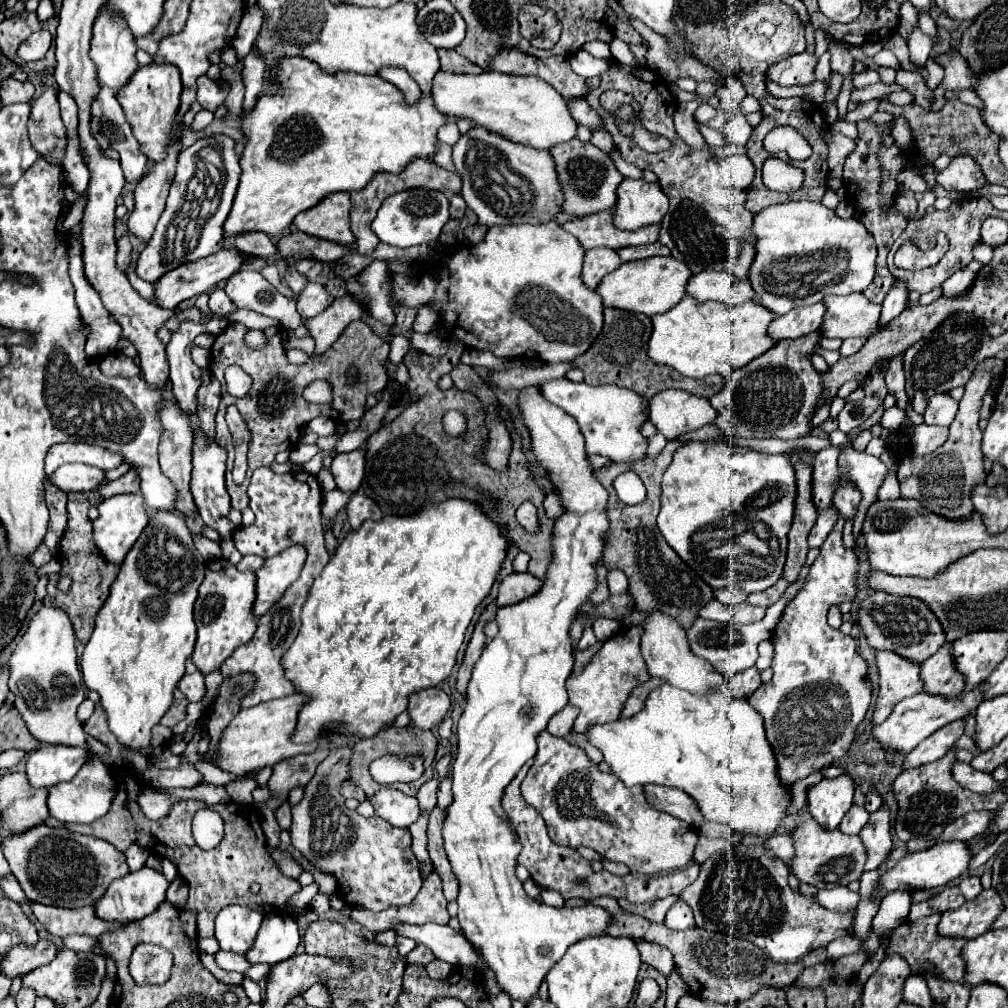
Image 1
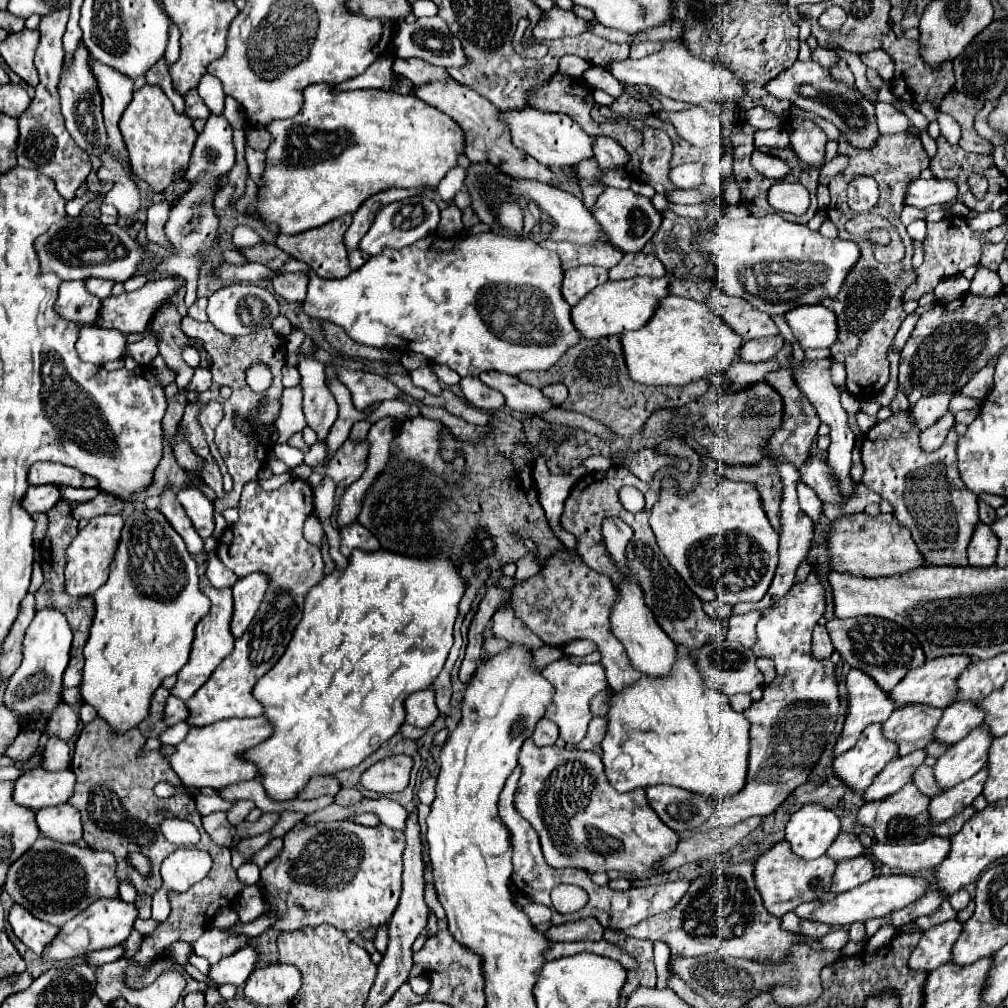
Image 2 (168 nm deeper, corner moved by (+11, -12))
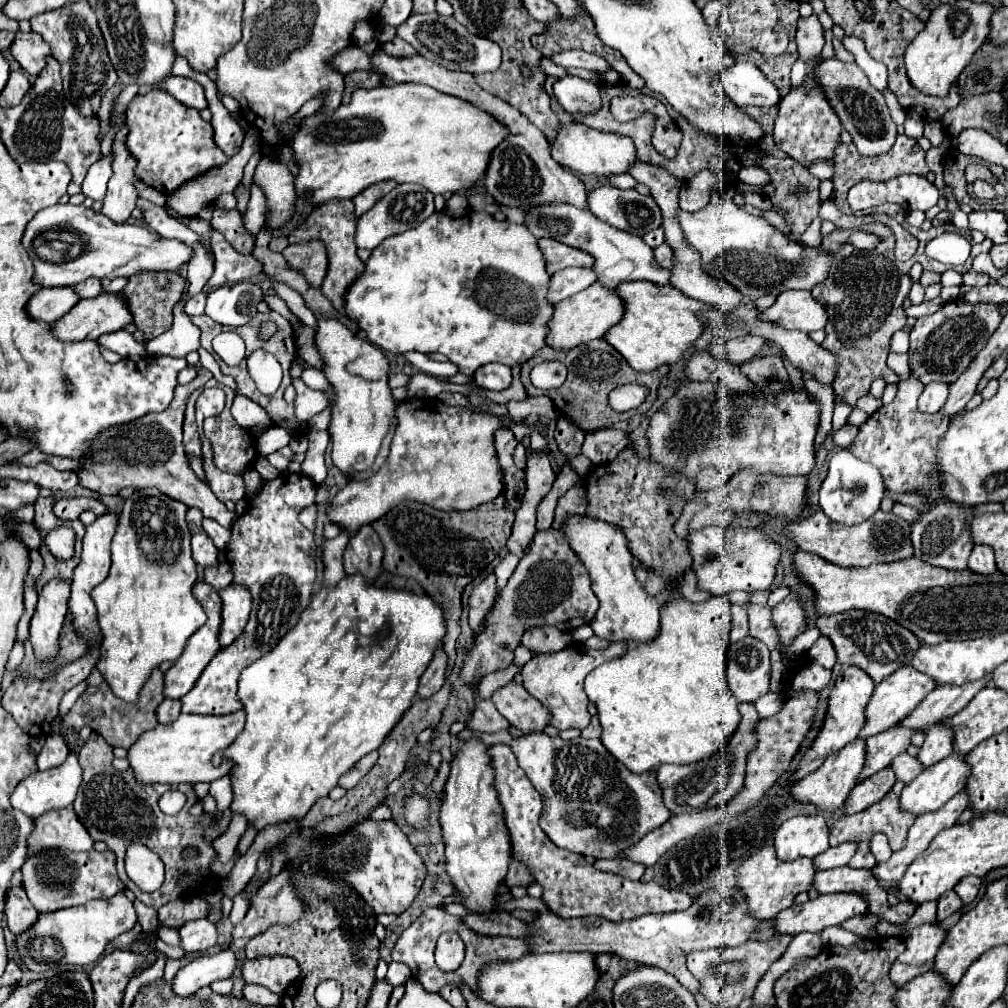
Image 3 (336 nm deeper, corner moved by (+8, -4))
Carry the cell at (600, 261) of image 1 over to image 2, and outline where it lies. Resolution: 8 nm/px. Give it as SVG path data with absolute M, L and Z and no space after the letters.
M577 266L567 270L563 278L563 298L575 306L587 292L591 292L595 286L609 280L609 272L605 268L593 268L593 266Z

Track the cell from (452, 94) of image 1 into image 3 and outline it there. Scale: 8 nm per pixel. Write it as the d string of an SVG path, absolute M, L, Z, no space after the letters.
M564 124L560 130L560 136L552 144L552 156L558 164L572 172L588 174L588 176L616 176L630 170L630 166L636 162L636 148L630 138L624 138L620 134L604 134L598 130L588 128L586 124Z

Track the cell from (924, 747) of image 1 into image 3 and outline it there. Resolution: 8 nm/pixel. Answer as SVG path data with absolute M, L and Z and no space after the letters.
M884 768L884 770L876 772L874 776L866 778L864 782L856 784L854 790L850 792L848 800L844 802L844 814L852 816L852 814L858 814L858 812L866 810L868 806L880 802L880 798L884 794L888 794L888 790L892 788L894 782L896 782L896 776L894 776L892 768Z

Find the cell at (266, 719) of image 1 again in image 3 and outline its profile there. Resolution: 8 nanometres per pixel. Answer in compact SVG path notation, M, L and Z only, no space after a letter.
M234 712L228 716L196 716L180 714L176 722L164 726L158 724L154 730L144 732L128 750L128 762L134 770L138 784L194 784L194 782L214 782L226 776L232 762L224 760L218 766L212 764L212 756L218 750L228 748L236 736L244 730L246 714Z

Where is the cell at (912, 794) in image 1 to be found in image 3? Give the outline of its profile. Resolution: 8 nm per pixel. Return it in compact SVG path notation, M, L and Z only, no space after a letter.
M896 782L892 786L892 790L876 806L870 806L864 812L858 812L854 816L842 816L842 818L838 818L830 826L830 846L838 846L842 842L856 842L858 844L856 854L852 856L852 860L848 862L848 866L852 866L852 868L868 868L868 870L874 868L876 858L870 852L870 838L874 834L878 834L878 832L882 832L882 834L888 836L888 842L890 842L892 850L904 848L906 834L908 834L910 826L914 824L914 816L908 814L908 812L904 812L904 810L900 810L900 792L902 792L902 788L904 788L904 782Z

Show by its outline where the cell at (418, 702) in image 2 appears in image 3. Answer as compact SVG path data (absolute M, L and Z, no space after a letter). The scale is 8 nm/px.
M438 648L430 666L426 668L426 672L420 678L420 686L418 686L418 698L430 698L432 694L436 694L444 680L446 680L446 666L448 666L448 656L444 652L444 648Z

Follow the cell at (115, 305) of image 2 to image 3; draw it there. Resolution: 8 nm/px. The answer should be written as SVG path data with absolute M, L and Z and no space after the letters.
M100 294L90 300L80 300L52 328L58 340L82 342L98 340L102 334L122 330L130 322L132 316L120 294Z

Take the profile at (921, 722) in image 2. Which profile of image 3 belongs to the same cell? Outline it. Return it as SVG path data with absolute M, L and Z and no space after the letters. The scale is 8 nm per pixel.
M892 726L876 736L870 736L866 740L866 762L864 762L864 768L858 776L858 782L862 782L864 776L872 776L878 770L888 768L888 764L894 756L906 752L906 748L910 746L912 734L914 732L908 728Z

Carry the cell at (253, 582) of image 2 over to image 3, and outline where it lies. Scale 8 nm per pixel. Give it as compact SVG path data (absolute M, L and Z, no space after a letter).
M230 584L228 588L220 590L220 600L222 600L222 622L220 622L218 642L222 648L226 648L242 634L250 616L252 598L246 588Z

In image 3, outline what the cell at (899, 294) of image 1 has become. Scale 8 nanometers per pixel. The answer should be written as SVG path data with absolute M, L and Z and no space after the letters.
M840 402L836 408L834 408L833 419L832 419L832 431L837 431L842 428L848 416L850 415L850 408L848 408L848 404L844 404L844 402Z

